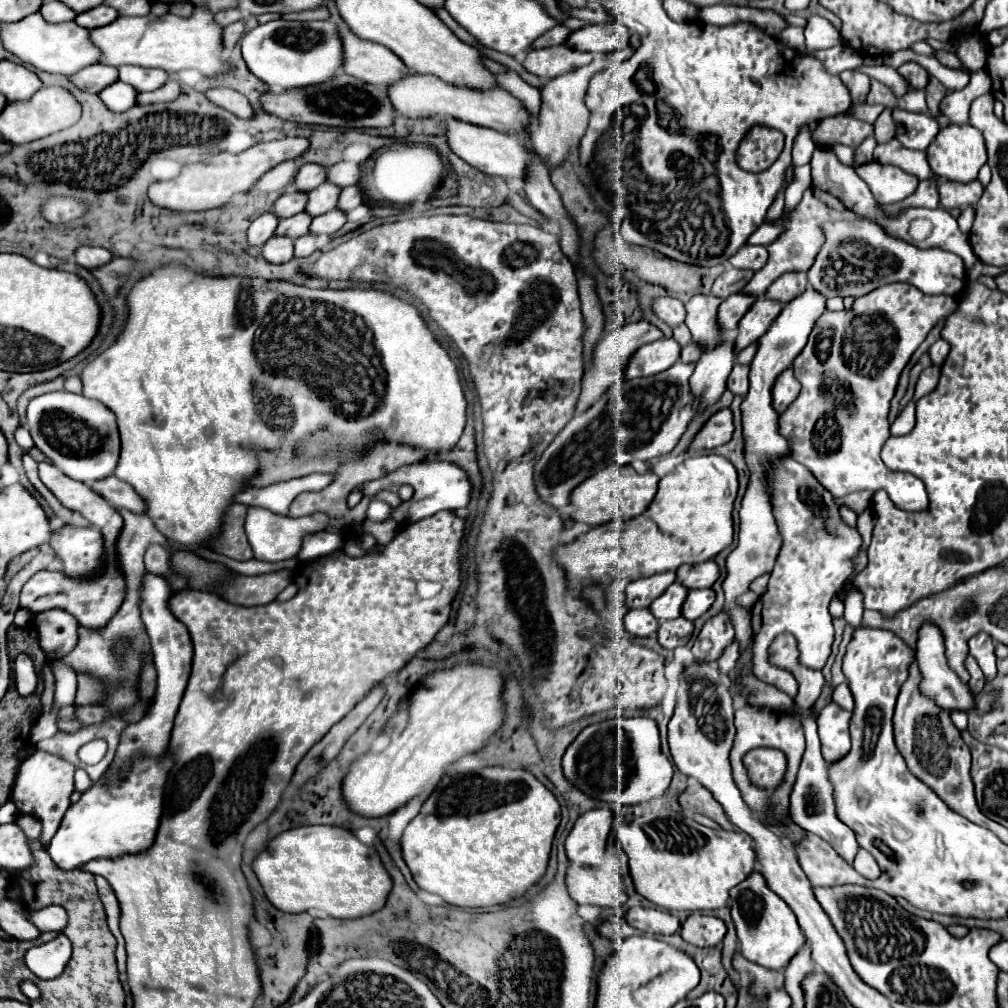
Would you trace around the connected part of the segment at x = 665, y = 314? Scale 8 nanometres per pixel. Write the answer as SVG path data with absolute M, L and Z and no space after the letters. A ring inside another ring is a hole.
M660 296L660 298L654 298L652 300L652 312L664 320L668 326L678 326L684 322L684 316L686 316L686 310L684 310L684 304L672 296Z

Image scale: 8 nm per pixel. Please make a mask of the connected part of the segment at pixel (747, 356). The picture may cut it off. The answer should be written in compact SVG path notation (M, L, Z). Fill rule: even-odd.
M752 343L737 353L737 362L741 365L749 365L757 351L758 343Z

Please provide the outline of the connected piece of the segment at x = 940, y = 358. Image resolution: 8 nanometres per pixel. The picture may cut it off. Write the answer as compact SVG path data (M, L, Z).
M946 340L934 342L934 344L930 346L930 350L928 350L928 356L932 358L932 364L934 364L934 366L942 366L942 362L944 362L948 350L950 350L950 346L948 346Z

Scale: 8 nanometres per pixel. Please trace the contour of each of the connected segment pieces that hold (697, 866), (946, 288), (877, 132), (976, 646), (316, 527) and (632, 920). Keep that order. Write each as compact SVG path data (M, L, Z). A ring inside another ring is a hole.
M650 810L638 818L634 818L630 824L622 824L616 828L618 840L624 846L624 852L628 854L628 866L630 876L634 880L634 888L638 894L642 894L652 904L666 908L666 910L718 910L726 906L728 892L740 884L752 870L754 870L754 850L752 850L752 838L744 832L726 832L722 828L710 830L706 826L696 824L692 818L674 812L674 810Z
M870 220L824 224L826 244L808 270L808 282L824 296L864 296L890 282L908 282L924 294L958 296L966 286L966 268L960 256L942 248L918 248L890 236Z
M884 110L878 116L878 120L874 122L874 138L876 138L878 144L884 144L884 142L888 142L888 140L894 138L896 128L894 128L894 122L892 122L892 116L890 114L892 114L890 110Z
M980 632L980 634L972 636L972 640L968 640L968 648L984 672L986 684L990 684L996 678L996 656L994 656L992 638L986 632Z
M248 508L248 516L246 516L246 534L248 534L248 542L254 550L254 556L258 560L266 560L266 562L278 562L278 560L288 560L288 558L296 558L300 548L302 548L302 539L307 534L320 532L325 530L328 525L328 516L324 513L314 513L299 518L288 518L288 516L280 516L274 514L266 508Z
M630 908L626 912L626 922L646 934L674 934L680 930L680 920L666 910L658 908Z

